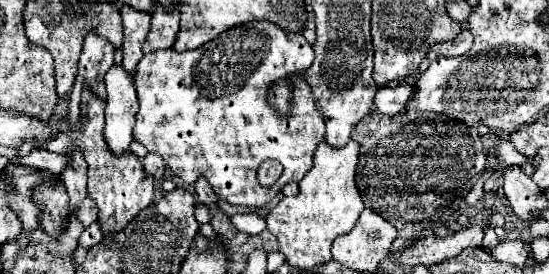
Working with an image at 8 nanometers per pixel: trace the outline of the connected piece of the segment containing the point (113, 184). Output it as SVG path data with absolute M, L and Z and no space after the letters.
M85 84L83 92L81 92L81 118L79 118L81 126L77 126L75 130L61 132L45 148L51 152L71 152L73 148L79 148L83 152L83 158L89 166L89 170L87 170L89 196L97 202L99 222L101 222L103 232L111 234L111 232L123 230L131 218L135 218L145 206L149 206L153 202L155 178L145 174L139 156L135 156L133 152L123 152L117 156L109 150L105 138L103 138L103 126L105 126L103 114L105 114L105 100L99 98L97 94L93 94Z

